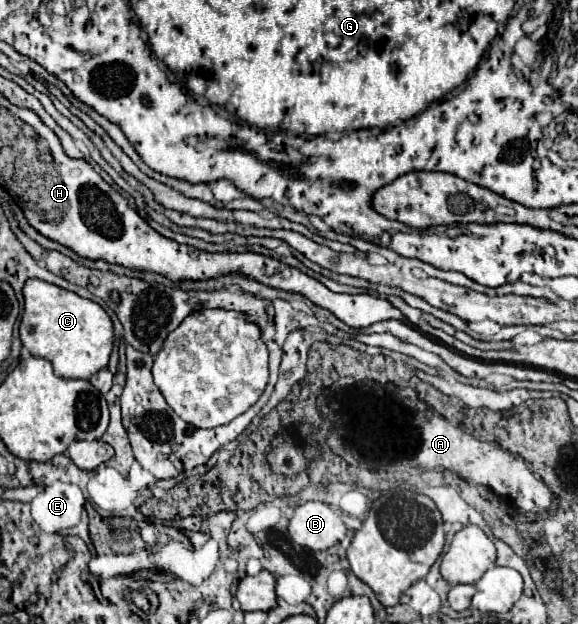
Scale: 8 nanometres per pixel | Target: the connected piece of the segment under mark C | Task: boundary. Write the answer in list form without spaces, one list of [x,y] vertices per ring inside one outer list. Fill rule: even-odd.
[[[30,278],[22,294],[24,314],[20,322],[20,340],[32,356],[50,360],[56,376],[70,380],[88,380],[108,366],[114,328],[102,306],[38,278]]]

